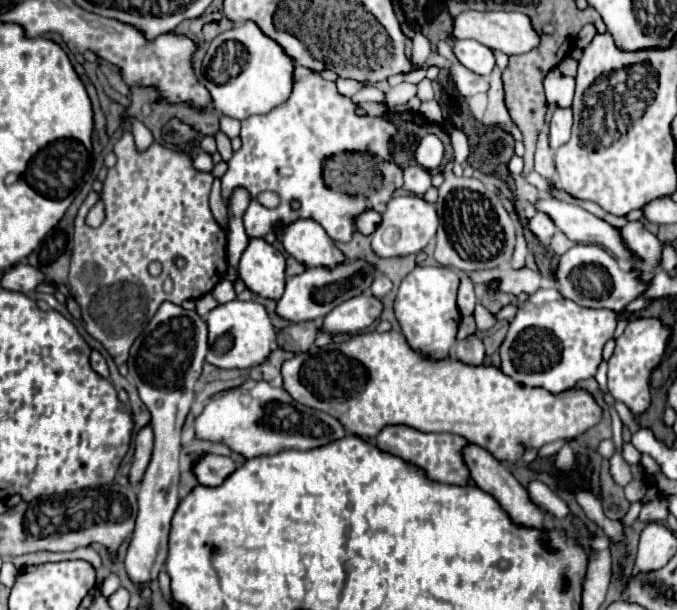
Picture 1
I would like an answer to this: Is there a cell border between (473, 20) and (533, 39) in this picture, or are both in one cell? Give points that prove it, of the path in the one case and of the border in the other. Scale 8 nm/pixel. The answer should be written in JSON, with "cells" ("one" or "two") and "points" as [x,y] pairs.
{"cells":"one","points":[[509,32]]}

